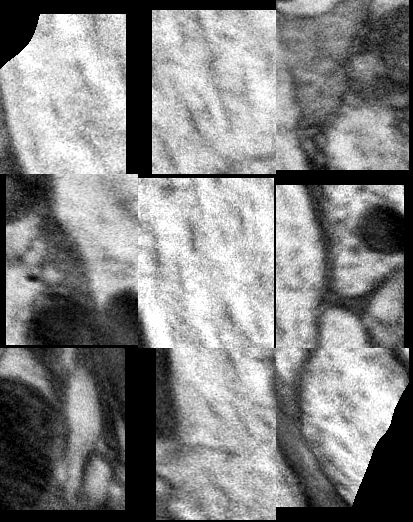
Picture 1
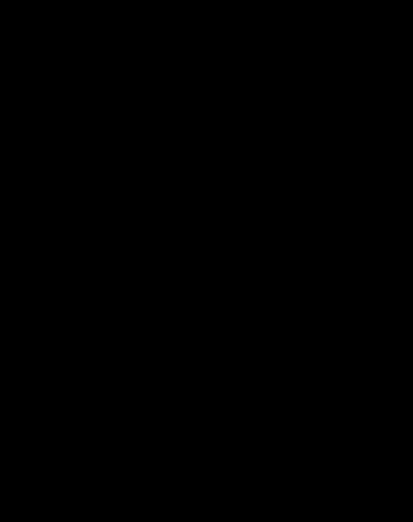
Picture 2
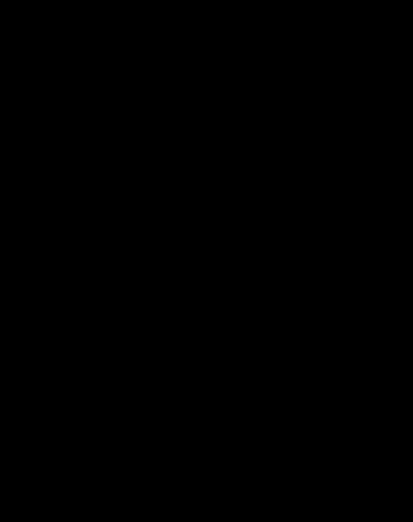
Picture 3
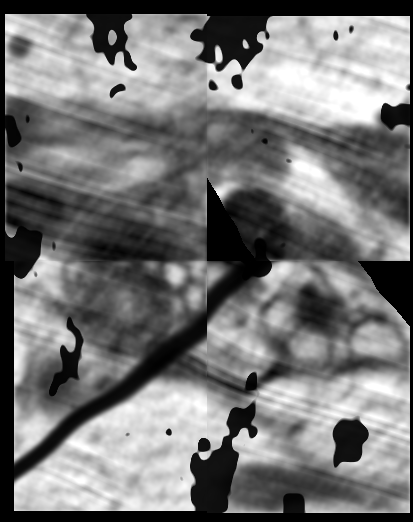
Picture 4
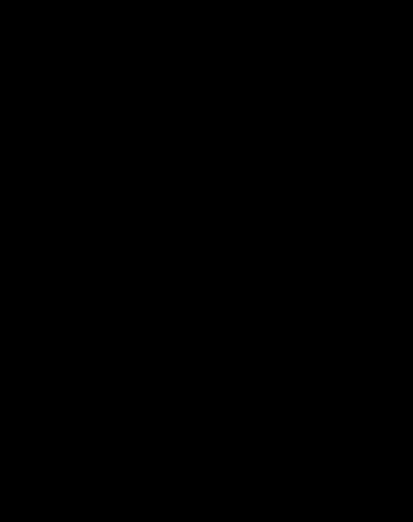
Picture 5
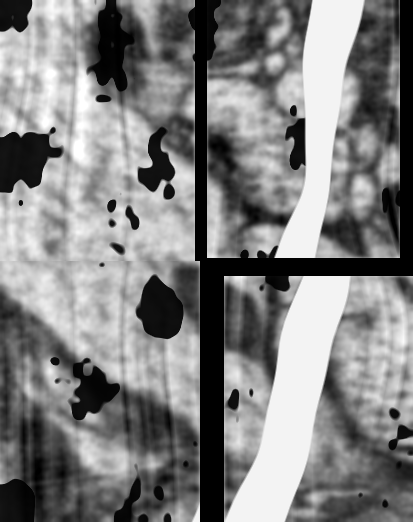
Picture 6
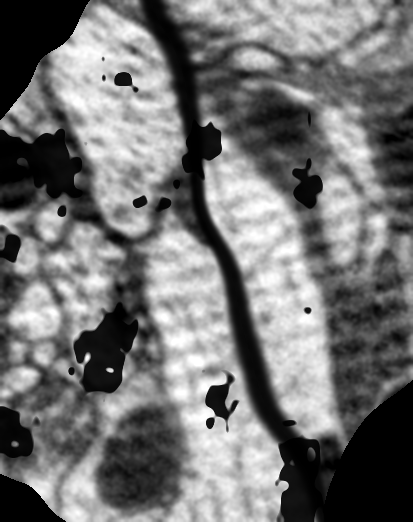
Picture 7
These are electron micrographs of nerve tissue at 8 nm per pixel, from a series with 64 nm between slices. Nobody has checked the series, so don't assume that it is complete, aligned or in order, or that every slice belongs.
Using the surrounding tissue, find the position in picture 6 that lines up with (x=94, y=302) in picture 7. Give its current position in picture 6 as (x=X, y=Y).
(x=252, y=143)

